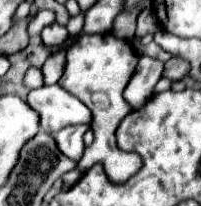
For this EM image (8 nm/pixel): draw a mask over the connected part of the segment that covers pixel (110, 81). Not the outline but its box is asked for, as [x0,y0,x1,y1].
[59,33,143,183]

